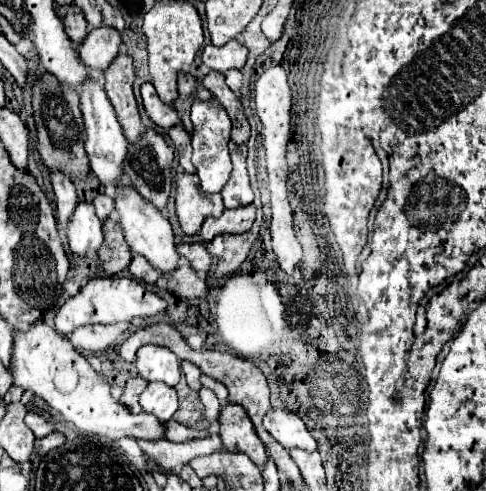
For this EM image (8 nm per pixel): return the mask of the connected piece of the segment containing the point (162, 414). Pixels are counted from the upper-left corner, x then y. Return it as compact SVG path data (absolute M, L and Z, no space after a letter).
M150 382L140 396L140 406L144 412L158 416L162 422L168 422L178 410L176 390L162 382Z

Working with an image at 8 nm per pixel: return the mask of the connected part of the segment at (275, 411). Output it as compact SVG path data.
M272 408L264 416L264 428L286 448L316 450L316 440L312 438L306 424L292 414L288 408Z

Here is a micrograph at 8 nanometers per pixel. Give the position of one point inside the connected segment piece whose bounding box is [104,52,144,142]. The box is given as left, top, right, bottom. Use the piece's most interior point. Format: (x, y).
(119, 75)

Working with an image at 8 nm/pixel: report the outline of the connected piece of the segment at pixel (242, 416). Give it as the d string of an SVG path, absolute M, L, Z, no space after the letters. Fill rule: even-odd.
M226 404L220 414L220 438L226 450L230 452L244 452L254 460L258 466L264 464L266 460L266 450L256 436L256 430L246 416L246 410L240 404Z

